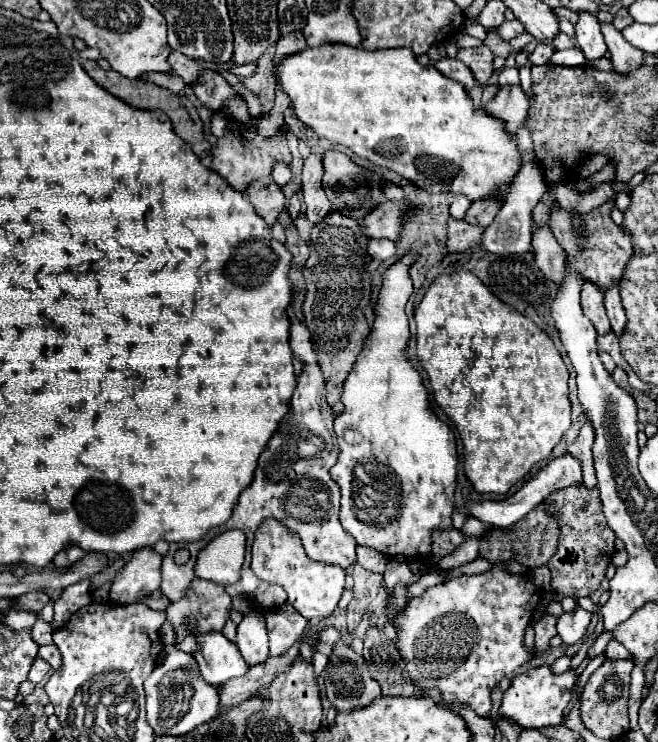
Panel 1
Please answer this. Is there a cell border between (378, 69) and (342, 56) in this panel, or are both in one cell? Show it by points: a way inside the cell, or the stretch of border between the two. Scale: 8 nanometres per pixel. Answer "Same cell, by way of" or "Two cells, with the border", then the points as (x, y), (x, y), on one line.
Same cell, by way of (361, 66)

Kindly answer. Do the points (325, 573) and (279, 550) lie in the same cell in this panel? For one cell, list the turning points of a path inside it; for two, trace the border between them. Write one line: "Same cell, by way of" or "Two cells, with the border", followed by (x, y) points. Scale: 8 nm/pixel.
Same cell, by way of (302, 561)

